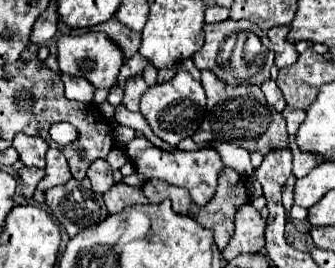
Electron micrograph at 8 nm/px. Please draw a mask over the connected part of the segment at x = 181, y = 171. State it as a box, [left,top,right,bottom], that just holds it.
[126,137,224,205]

